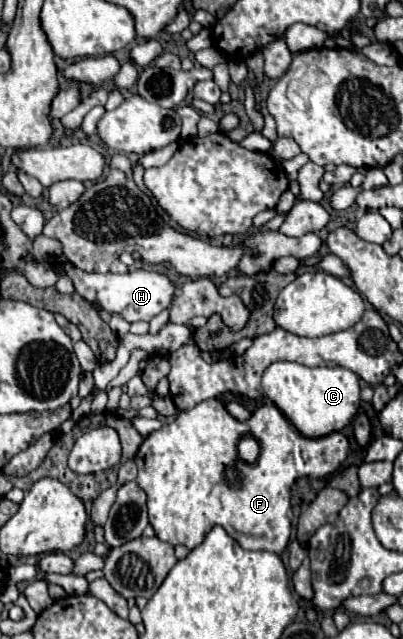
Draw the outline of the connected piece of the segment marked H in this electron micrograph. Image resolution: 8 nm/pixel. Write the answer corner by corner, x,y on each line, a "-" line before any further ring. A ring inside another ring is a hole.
55,263
53,267
59,275
69,275
73,279
77,293
81,297
85,297
91,305
97,303
99,307
103,307
109,313
121,313
125,317
125,321
129,321
129,323
149,321
151,317
155,317
157,313
167,309
175,295
175,283
165,273
159,273
153,269
131,269
129,273
125,274
99,275
99,273
83,273
81,269
77,269
73,265
63,265
63,263

